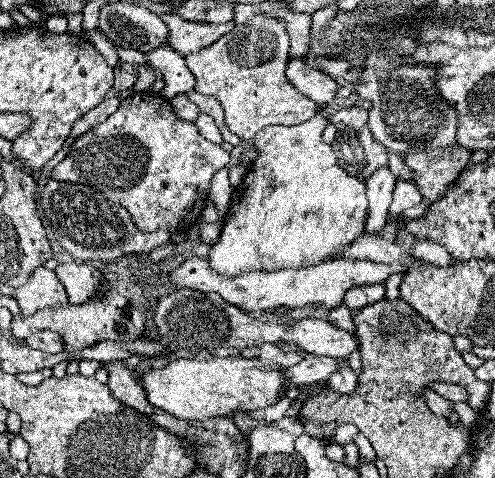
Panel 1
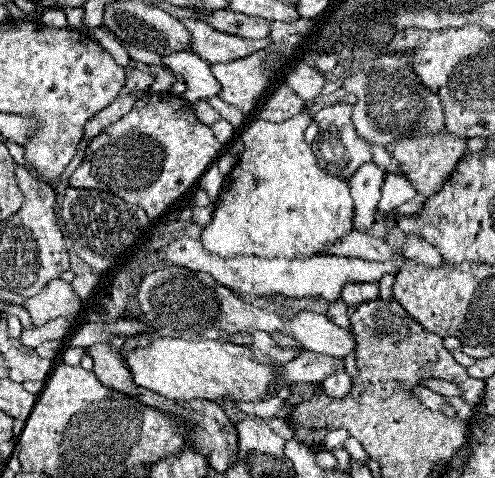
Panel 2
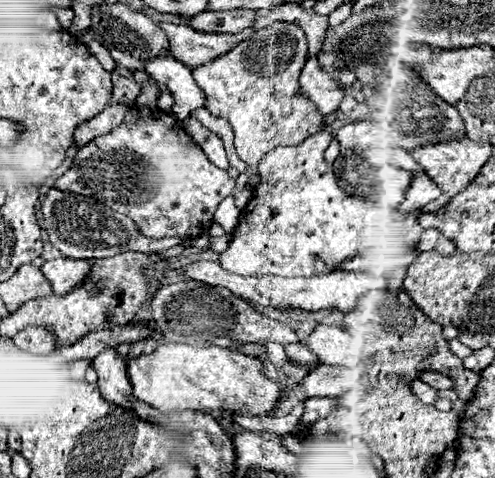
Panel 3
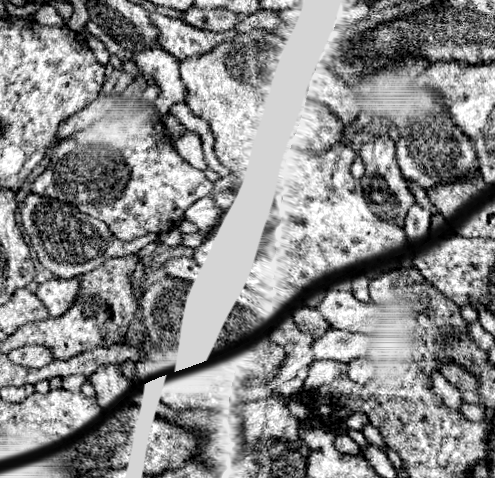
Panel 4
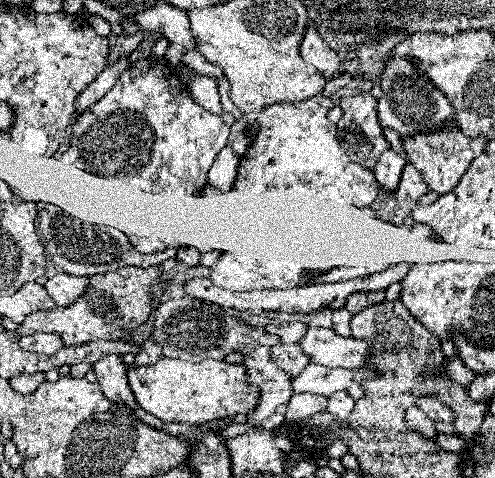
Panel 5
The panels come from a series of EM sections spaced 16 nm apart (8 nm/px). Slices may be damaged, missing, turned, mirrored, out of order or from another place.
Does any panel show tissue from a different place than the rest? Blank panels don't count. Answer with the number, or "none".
none

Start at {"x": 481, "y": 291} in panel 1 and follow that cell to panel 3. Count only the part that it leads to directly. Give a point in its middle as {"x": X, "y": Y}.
{"x": 492, "y": 295}

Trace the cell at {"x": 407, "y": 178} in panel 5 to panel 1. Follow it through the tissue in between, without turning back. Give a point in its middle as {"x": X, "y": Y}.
{"x": 406, "y": 194}

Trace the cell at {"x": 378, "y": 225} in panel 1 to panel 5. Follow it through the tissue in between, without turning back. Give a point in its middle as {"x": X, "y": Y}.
{"x": 388, "y": 173}

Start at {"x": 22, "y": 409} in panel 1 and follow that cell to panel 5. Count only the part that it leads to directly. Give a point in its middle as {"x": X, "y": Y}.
{"x": 71, "y": 431}

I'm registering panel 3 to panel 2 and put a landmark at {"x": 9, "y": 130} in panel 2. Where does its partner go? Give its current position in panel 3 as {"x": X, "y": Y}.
{"x": 0, "y": 134}

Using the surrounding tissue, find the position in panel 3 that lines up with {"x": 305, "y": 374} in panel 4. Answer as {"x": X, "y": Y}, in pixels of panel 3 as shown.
{"x": 301, "y": 411}

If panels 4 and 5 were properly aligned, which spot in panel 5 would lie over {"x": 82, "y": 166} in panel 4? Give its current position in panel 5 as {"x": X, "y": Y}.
{"x": 106, "y": 137}

